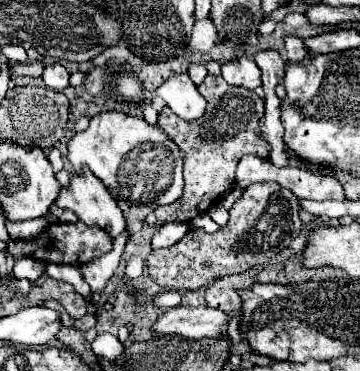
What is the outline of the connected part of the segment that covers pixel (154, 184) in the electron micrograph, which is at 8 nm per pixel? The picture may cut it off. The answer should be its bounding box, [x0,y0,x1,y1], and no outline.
[69,111,183,233]

